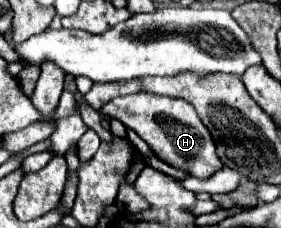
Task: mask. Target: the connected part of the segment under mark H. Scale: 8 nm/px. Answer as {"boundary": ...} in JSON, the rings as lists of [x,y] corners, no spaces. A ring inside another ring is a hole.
{"boundary":[[[139,92],[109,100],[99,108],[99,114],[103,118],[121,120],[127,128],[133,128],[149,144],[155,156],[177,168],[187,170],[191,176],[207,178],[217,170],[221,170],[221,160],[215,154],[215,144],[211,140],[211,134],[207,132],[197,112],[191,108],[191,104],[185,104],[185,100]]]}

